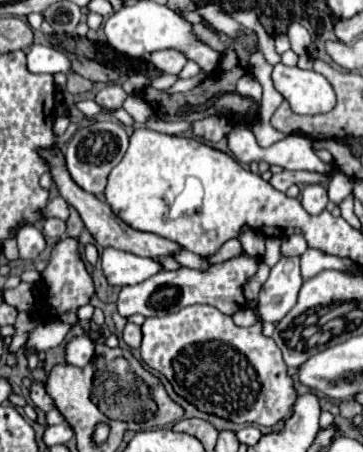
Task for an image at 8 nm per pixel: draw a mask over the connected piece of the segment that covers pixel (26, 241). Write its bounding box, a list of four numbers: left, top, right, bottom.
[17,225,45,259]

